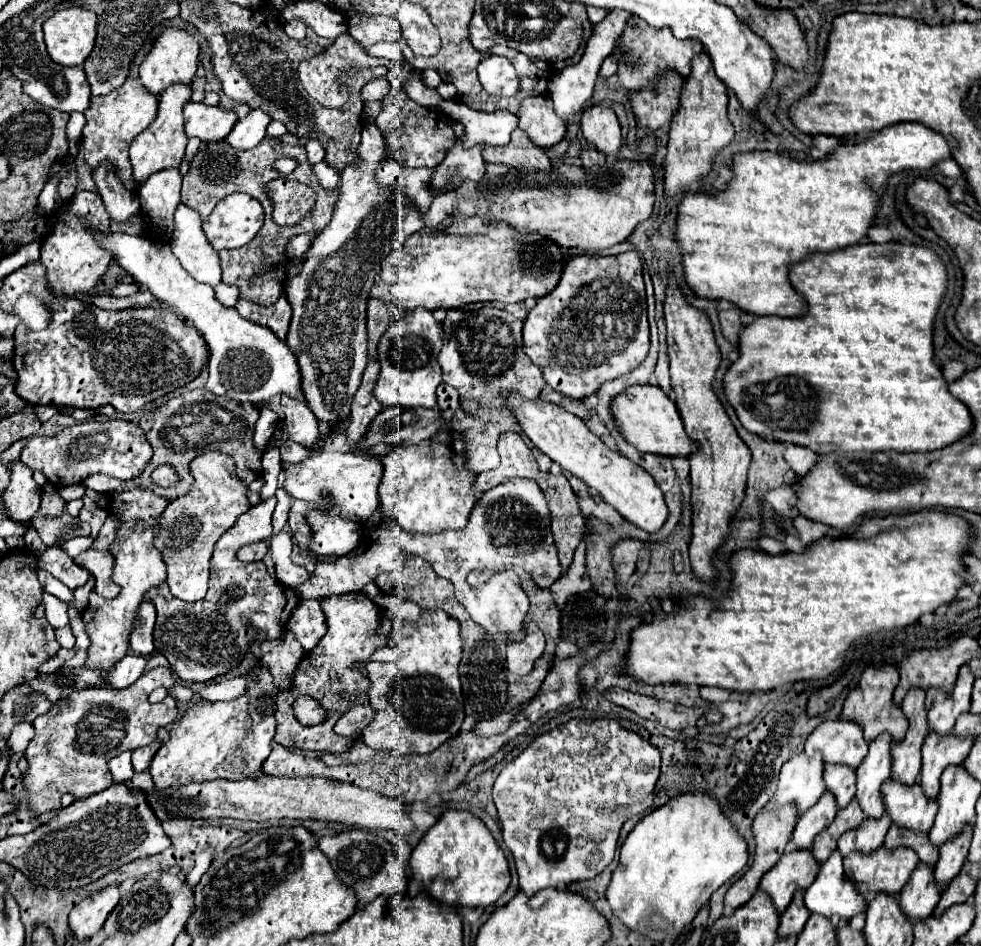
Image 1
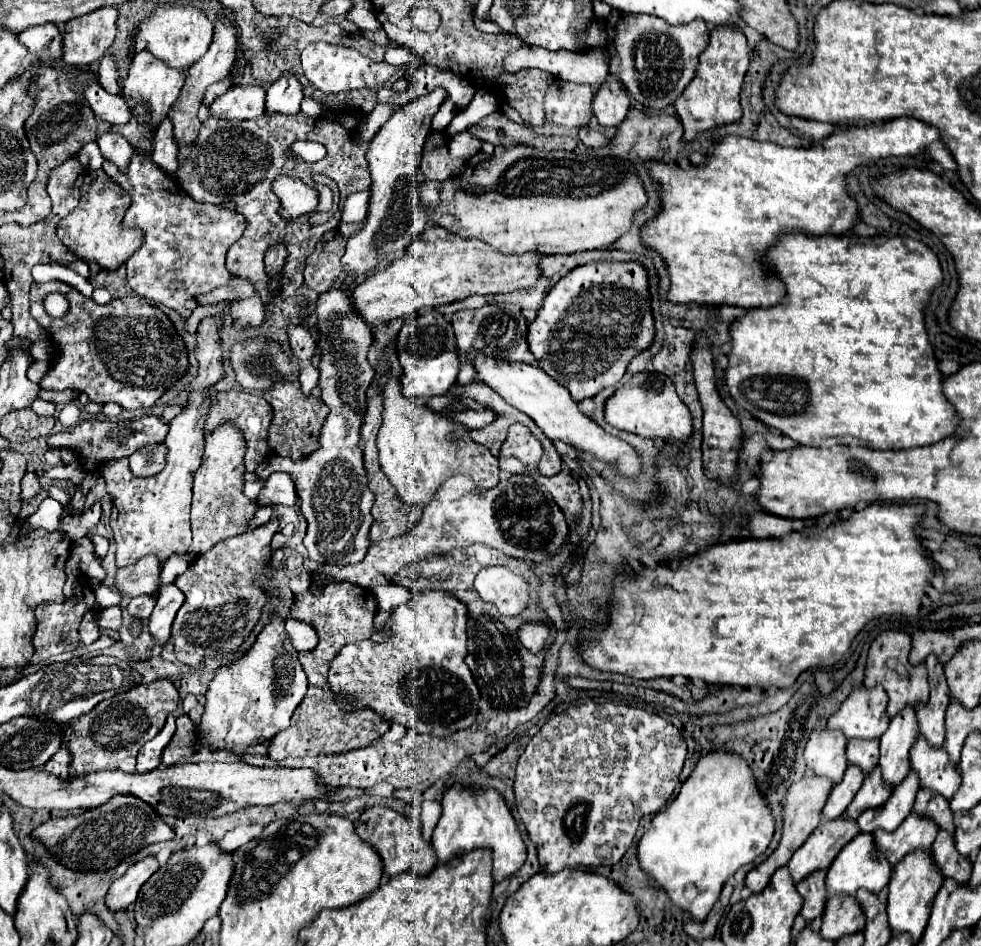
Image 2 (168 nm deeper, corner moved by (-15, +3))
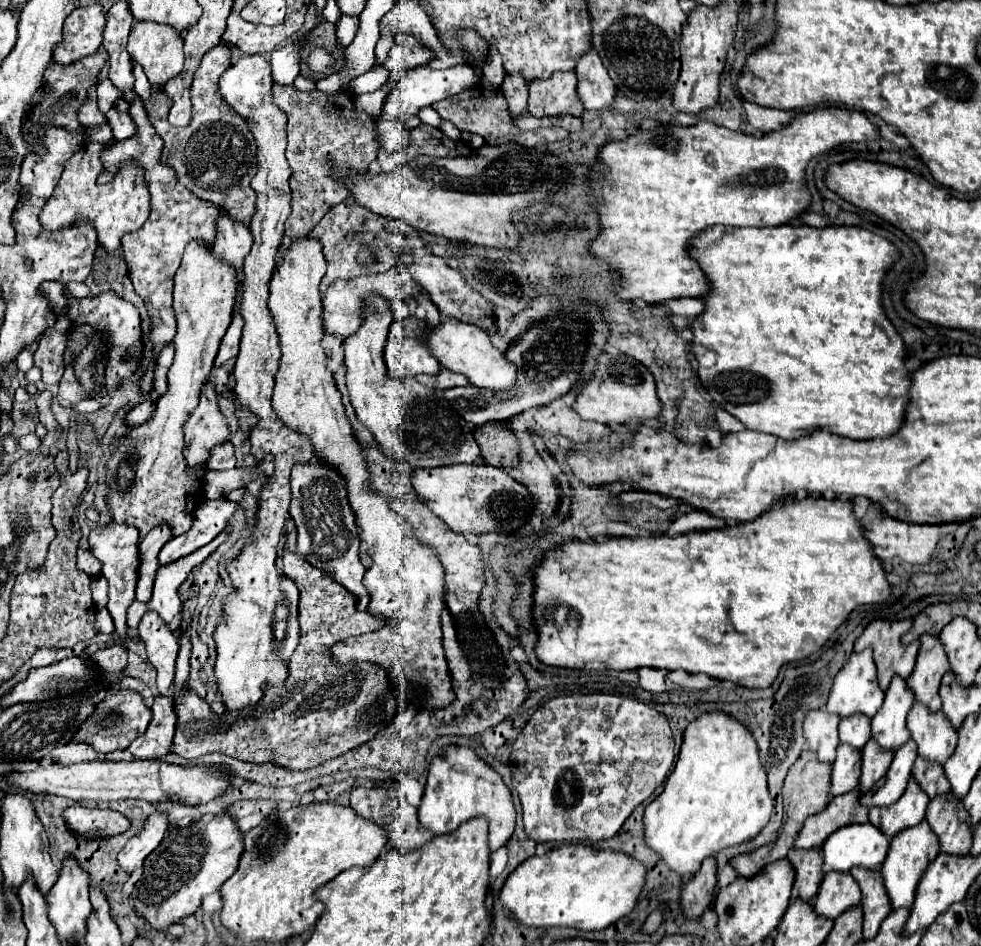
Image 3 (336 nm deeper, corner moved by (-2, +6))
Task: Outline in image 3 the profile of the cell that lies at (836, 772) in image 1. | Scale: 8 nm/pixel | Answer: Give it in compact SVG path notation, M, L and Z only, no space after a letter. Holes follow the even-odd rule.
M851 715L849 719L841 719L839 739L843 743L853 745L855 749L863 749L869 737L871 737L871 719L867 719L867 715Z

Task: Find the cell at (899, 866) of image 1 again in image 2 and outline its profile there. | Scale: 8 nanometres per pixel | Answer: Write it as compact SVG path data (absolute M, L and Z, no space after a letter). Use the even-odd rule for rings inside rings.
M910 814L894 832L876 830L874 844L888 858L888 862L896 866L898 862L902 862L904 856L916 850L930 850L936 834L938 828L930 820Z

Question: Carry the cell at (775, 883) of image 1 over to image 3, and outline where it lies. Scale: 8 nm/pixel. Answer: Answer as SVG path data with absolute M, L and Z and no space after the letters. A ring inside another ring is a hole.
M855 787L855 791L849 791L847 795L833 797L825 811L811 815L805 821L801 833L795 839L795 847L809 849L815 845L823 845L825 839L839 827L851 823L867 823L867 813L869 809L859 803L859 787Z

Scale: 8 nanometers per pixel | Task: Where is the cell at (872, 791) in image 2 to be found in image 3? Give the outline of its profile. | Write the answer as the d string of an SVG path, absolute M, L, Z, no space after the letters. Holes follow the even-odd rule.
M869 739L861 753L863 753L863 769L861 769L859 789L861 793L867 793L887 773L893 761L893 755L891 751L879 751L879 745L875 743L875 739Z

